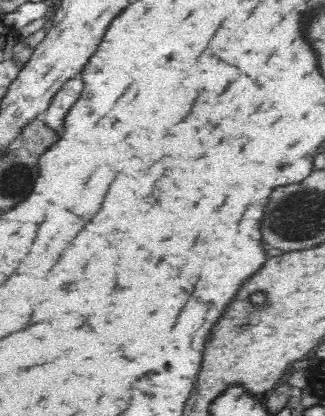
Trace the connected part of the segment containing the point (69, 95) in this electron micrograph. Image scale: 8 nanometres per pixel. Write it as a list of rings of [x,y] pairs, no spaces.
[[[74,76],[64,83],[49,103],[46,113],[44,113],[44,122],[56,132],[58,132],[58,127],[62,125],[62,119],[64,119],[68,108],[80,97],[82,88],[83,79],[81,76]]]

